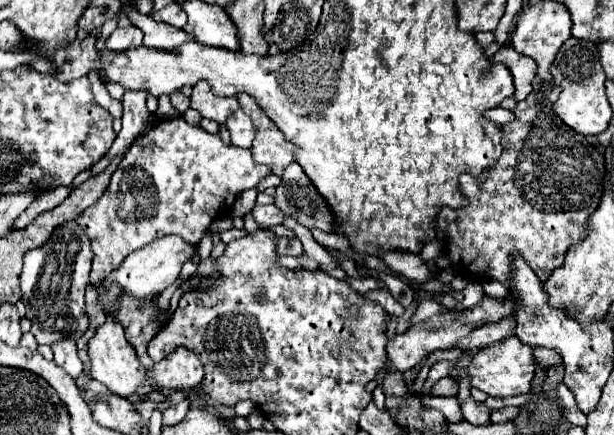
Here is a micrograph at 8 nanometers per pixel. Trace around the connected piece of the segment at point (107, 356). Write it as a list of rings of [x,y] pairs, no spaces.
[[[107,319],[101,327],[95,329],[95,335],[87,341],[87,353],[91,359],[91,377],[107,385],[115,395],[127,397],[137,391],[137,383],[141,383],[145,375],[145,367],[139,363],[133,347],[125,341],[123,327],[113,319]]]

